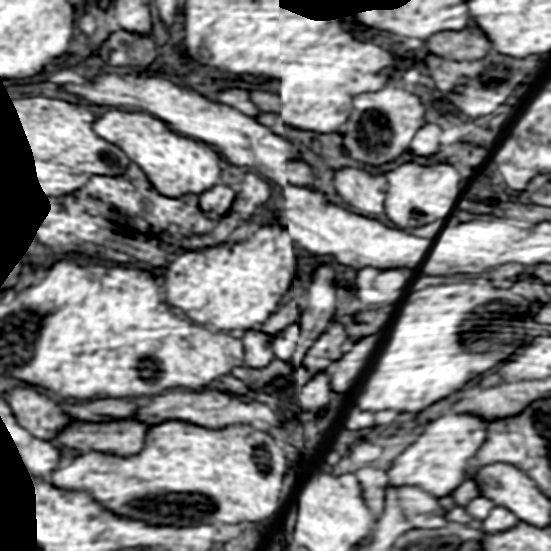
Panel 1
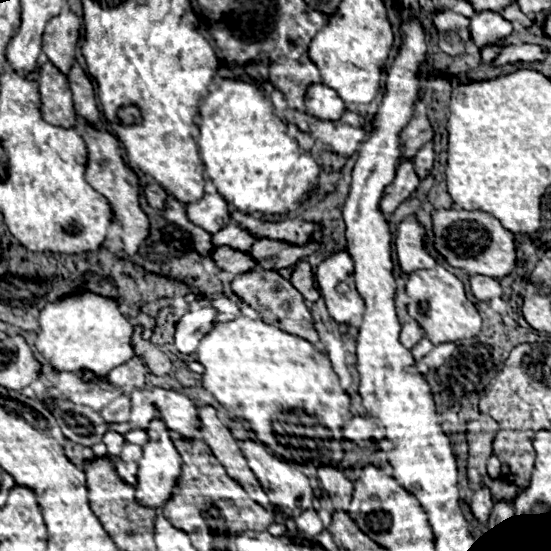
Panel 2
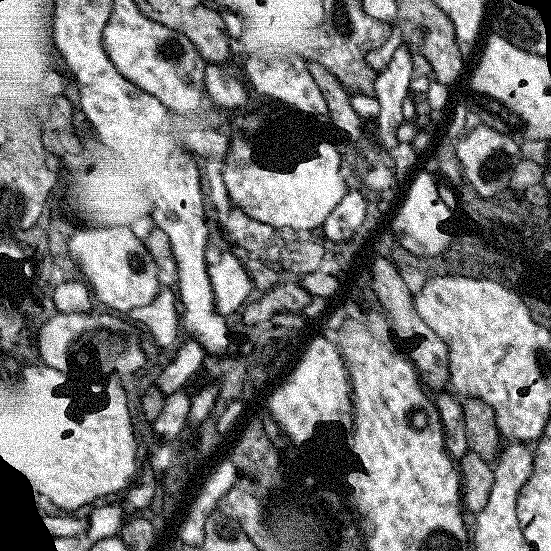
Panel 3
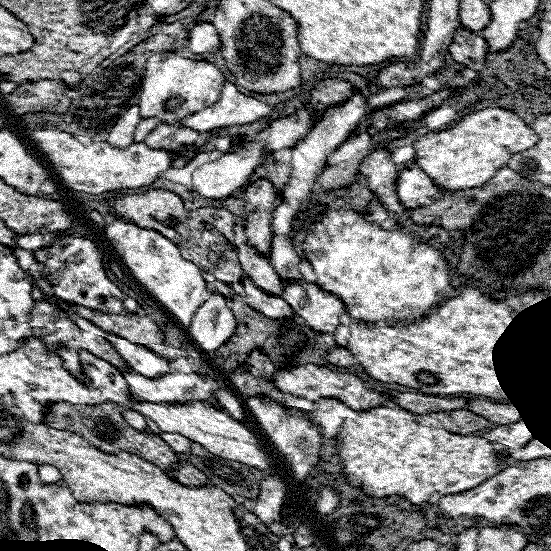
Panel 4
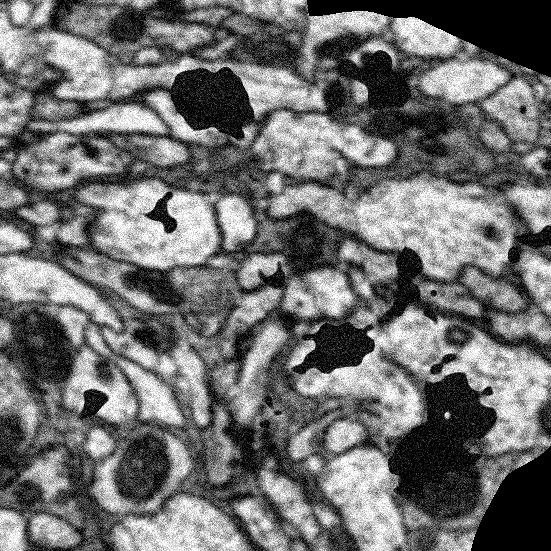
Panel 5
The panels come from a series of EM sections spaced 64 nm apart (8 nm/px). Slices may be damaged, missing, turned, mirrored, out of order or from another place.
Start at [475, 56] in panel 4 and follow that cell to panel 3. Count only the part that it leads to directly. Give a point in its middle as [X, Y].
[140, 539]

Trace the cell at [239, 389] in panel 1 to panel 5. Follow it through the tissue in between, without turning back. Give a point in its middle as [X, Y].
[352, 250]

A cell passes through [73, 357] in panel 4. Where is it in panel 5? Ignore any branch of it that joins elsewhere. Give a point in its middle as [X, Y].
[48, 107]

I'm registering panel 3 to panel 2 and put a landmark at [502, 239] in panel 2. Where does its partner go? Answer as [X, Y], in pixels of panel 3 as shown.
[54, 357]

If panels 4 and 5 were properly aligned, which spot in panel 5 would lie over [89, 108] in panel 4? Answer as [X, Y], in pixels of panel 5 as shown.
[30, 333]

